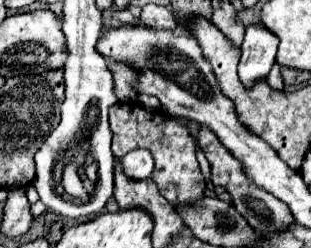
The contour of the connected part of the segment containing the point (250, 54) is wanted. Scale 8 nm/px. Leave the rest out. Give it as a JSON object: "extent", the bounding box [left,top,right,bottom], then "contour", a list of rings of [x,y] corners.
{"extent":[239,25,279,87],"contour":[[[249,25],[245,29],[245,39],[241,43],[241,63],[239,77],[245,87],[251,87],[255,81],[269,75],[275,63],[279,39],[259,25]]]}

